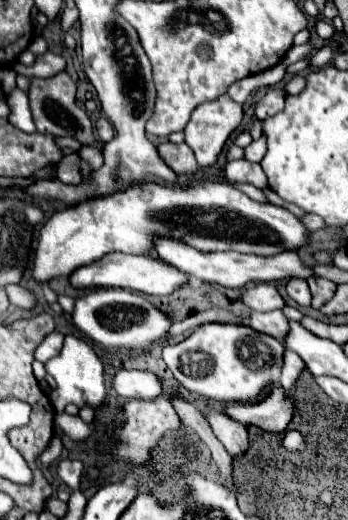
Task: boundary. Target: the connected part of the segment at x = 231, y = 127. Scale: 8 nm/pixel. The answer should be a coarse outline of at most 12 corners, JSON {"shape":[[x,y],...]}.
{"shape":[[226,94],[204,102],[184,128],[200,170],[216,166],[244,118]]}

